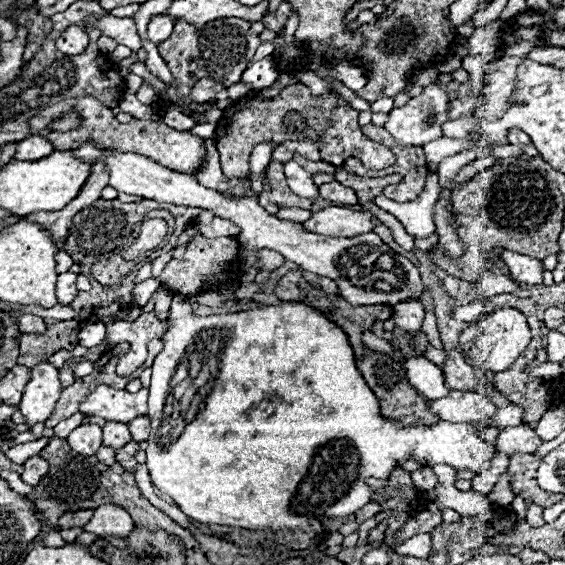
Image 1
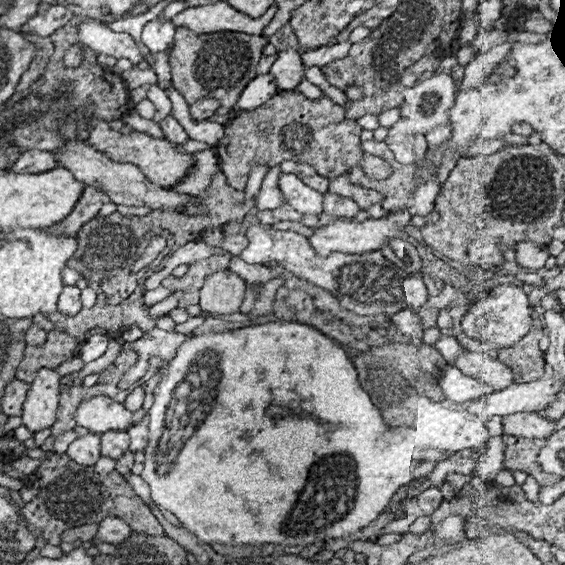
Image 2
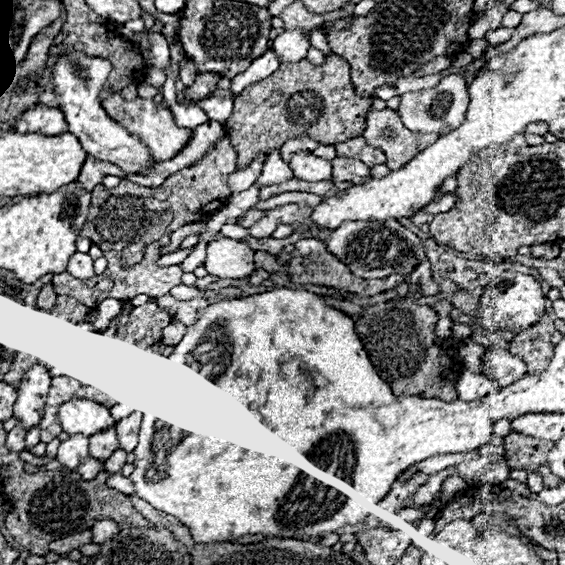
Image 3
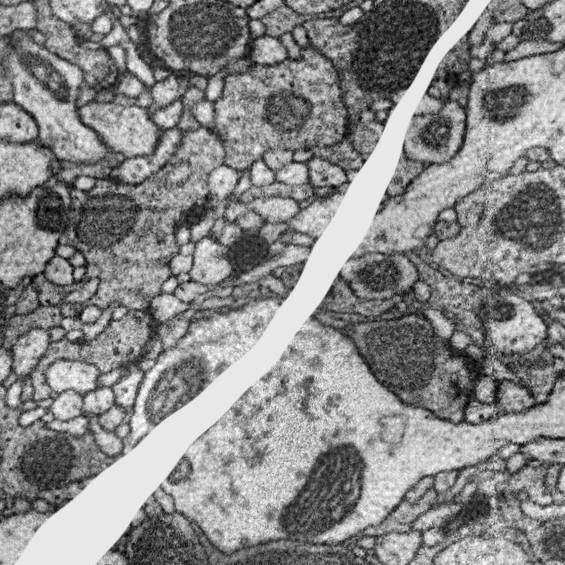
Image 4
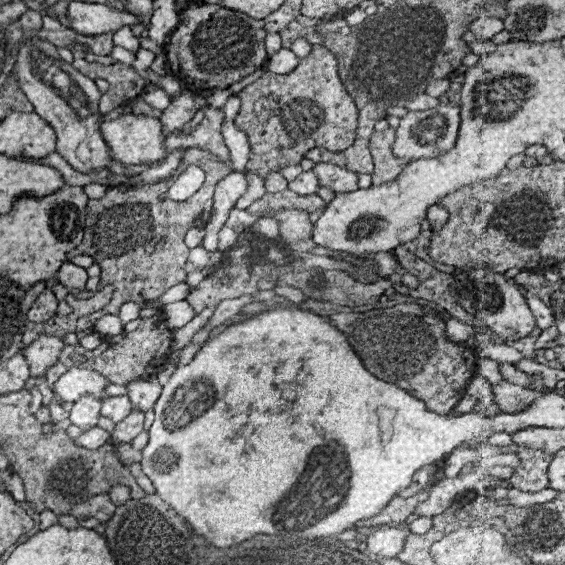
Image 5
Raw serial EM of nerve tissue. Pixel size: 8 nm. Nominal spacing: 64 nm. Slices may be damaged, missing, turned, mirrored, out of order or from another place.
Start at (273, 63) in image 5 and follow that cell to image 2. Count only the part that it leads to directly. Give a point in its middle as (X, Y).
(288, 68)

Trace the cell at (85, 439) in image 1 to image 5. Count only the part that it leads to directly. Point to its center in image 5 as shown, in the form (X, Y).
(85, 413)

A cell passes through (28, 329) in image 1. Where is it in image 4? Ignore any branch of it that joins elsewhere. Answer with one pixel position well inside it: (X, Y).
(30, 300)

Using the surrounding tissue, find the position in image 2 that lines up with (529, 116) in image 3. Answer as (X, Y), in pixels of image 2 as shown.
(519, 121)

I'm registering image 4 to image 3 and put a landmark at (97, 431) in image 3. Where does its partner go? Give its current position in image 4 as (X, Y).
(91, 395)

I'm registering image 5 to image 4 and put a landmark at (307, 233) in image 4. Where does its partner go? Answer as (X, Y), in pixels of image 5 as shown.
(320, 243)

